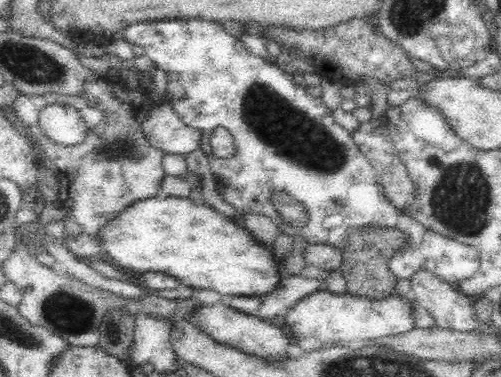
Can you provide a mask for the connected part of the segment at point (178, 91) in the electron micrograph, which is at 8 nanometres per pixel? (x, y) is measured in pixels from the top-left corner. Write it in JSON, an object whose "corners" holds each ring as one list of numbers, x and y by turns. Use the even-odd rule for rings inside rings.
{"corners":[[181,18,155,22,139,22,130,25,127,29,125,29,124,32,124,39,126,41,134,45,141,46,144,49,143,55,150,58,155,67,162,69,169,76,169,85,166,87,164,100,168,101,172,105,172,108,177,112,177,115,179,115,185,125,196,128,197,130,201,130,201,132,203,132,200,148,205,152,205,155,207,155,208,160,210,161,210,170,212,171,212,175,216,180,217,191,224,197,224,201,231,204,233,207,235,207,235,209,241,211,250,211,251,213,262,213,263,215,269,216,275,222,275,225,278,227,279,231,284,232,288,236,301,236,309,244,328,243,329,245,333,245,337,248,341,248,343,245,345,245,345,231,347,231,349,227,373,225,397,228,397,230,405,234,405,243,403,243,400,252,395,253,392,256,388,266,398,280,410,280,411,277,413,277,413,273,415,273,419,267,424,267,427,271,438,275,447,283,456,286,459,282,472,278,477,272,480,271,480,253,476,247,467,245,466,243,461,243,460,241,457,241,451,237,435,233,434,231,423,227,423,225,421,225,416,219,413,219,413,217,409,215,408,210,395,207,387,199,383,188,379,185,373,166,371,163,369,163,367,157,363,155,363,152,355,143,352,134,349,133,349,131,343,129,341,125,337,125,337,123,335,123,332,110,330,110,324,104,322,98,317,95,309,95,307,90,304,88,303,83,296,83,293,74,282,71,279,68,279,64,273,64,270,58,263,58,253,55,245,47,245,44,243,44,243,42,241,42,241,40,236,37,236,34,233,29,231,29,231,27,217,21,209,21,208,19],[217,127,221,127,226,131,229,131,231,138,233,138,233,144,235,144,235,153,233,153,233,155,229,155,229,157,217,157,211,149,210,137,213,135,213,131,215,131],[275,192,289,194,291,197,303,204,303,207,306,211,305,223,301,223,301,225,295,225,295,227,293,227,292,225,289,225,281,217,281,215,279,215,279,212,276,211,275,206,272,204,272,195]]}

